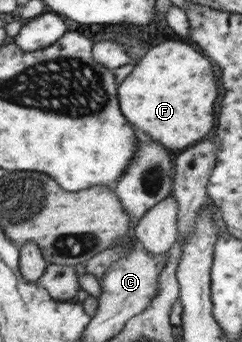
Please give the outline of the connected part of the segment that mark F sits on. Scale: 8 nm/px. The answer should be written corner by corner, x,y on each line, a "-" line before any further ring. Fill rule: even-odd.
168,40
152,46
144,58
140,58
140,66
134,66
120,84
124,118
150,138
156,138
156,142
162,142
166,149
174,151
192,146
210,132
214,126
216,96
214,70
208,58
182,41

